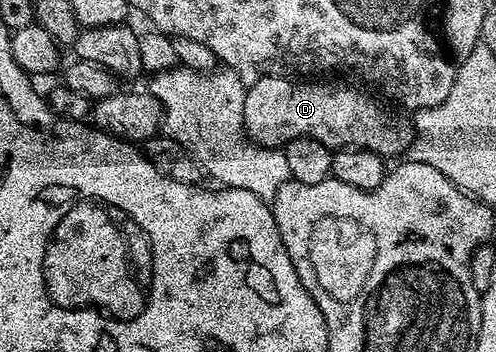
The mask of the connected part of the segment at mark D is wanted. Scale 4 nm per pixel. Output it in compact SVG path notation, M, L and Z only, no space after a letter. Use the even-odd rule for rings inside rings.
M265 75L259 81L248 84L241 120L246 136L259 147L284 148L286 143L299 137L311 137L330 149L343 147L362 147L376 155L390 157L408 152L411 142L411 131L397 119L392 119L372 94L364 95L353 87L340 87L337 83L317 83L321 81L298 81L283 75Z

